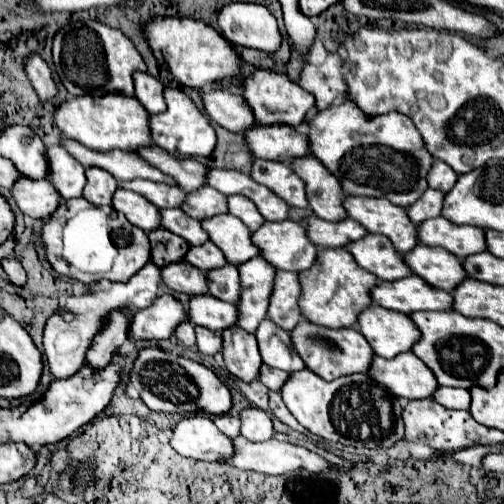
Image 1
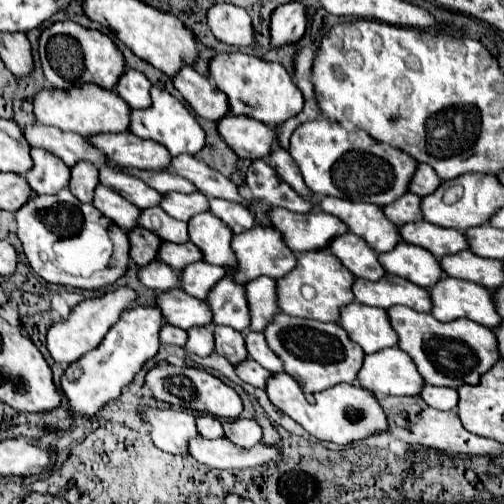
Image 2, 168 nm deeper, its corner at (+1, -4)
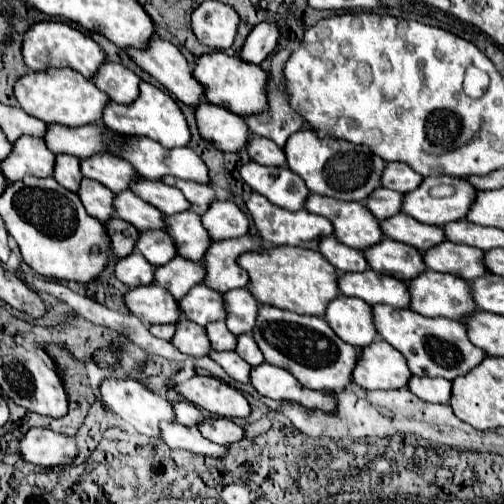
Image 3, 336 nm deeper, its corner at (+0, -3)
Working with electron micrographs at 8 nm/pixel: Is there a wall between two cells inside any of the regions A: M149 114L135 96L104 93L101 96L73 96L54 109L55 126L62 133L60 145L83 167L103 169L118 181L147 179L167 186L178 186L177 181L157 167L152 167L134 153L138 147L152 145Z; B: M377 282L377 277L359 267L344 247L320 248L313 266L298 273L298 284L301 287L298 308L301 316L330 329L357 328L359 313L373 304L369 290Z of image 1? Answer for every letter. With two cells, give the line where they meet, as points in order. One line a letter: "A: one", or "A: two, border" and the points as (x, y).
A: two, border (62, 136), (72, 137), (90, 148), (101, 151), (121, 148), (133, 152)
B: one

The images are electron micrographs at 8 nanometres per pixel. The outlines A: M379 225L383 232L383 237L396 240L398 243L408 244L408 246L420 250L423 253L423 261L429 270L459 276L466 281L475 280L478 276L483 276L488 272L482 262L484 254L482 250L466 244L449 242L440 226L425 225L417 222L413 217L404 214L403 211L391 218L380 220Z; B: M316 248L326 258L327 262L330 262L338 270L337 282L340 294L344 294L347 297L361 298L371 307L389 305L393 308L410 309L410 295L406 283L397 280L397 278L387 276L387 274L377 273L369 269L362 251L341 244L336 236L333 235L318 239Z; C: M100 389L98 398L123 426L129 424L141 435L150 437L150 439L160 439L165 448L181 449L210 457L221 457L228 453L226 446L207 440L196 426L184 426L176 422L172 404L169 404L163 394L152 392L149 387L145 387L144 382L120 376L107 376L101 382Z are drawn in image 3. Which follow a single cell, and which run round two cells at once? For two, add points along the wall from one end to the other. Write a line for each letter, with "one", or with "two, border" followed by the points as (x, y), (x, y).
A: two, border (446, 239), (435, 246), (429, 247), (423, 253)
B: two, border (368, 269), (357, 272), (345, 271), (338, 273)
C: two, border (174, 421), (164, 421), (159, 425), (160, 438)

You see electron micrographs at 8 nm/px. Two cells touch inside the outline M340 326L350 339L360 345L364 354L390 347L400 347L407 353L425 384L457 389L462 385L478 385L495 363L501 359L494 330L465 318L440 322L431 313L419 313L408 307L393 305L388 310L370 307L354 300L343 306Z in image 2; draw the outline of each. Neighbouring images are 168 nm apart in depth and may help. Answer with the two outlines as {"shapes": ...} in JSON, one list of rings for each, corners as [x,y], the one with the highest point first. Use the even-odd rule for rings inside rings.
{"shapes":[[[[354,300],[343,306],[340,313],[340,326],[350,339],[360,345],[364,354],[372,354],[382,349],[397,347],[399,337],[389,320],[387,310],[370,307]]],[[[393,305],[387,310],[391,325],[399,337],[398,347],[407,353],[425,384],[457,389],[462,385],[478,385],[495,363],[501,359],[494,330],[465,318],[440,322],[431,313],[419,313],[408,307]]]]}

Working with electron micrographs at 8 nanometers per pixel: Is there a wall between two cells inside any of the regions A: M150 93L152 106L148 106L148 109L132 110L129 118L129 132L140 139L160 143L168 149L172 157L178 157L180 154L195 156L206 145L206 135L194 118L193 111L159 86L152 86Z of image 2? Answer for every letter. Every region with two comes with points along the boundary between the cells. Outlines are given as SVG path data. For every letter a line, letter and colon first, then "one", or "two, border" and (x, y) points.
A: one

